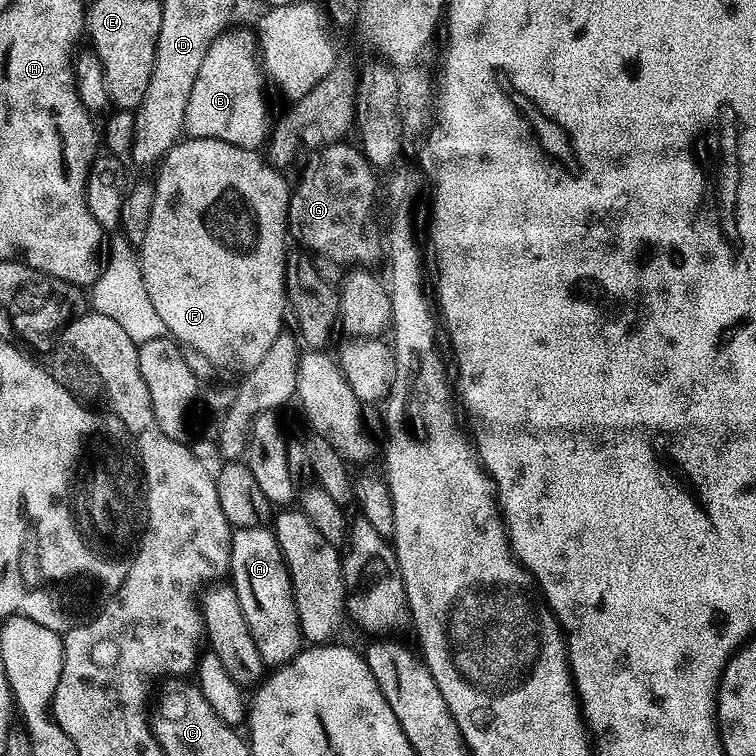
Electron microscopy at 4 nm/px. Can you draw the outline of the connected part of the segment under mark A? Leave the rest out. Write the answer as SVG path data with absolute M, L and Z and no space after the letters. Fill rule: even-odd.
M271 527L235 529L230 558L230 583L238 594L238 602L242 606L246 626L250 626L254 646L258 646L258 654L268 666L290 663L302 650L302 637L288 567L284 565L282 552Z

